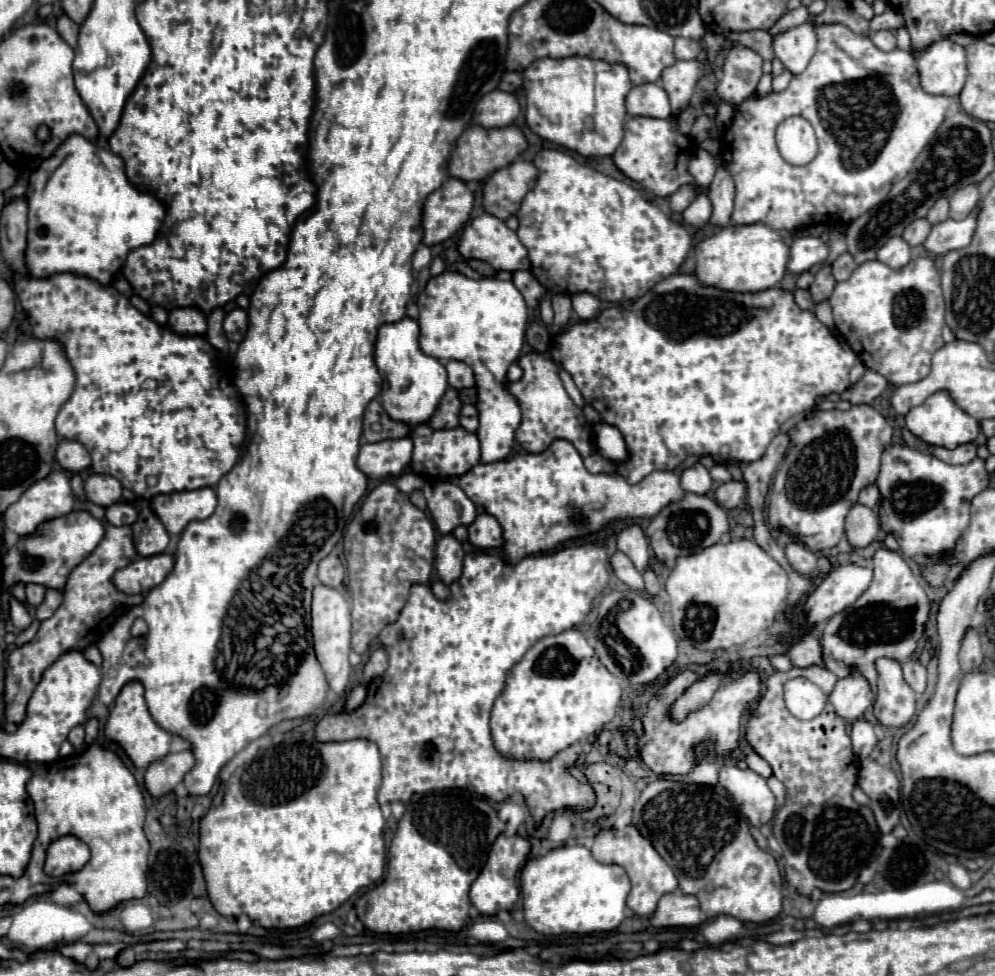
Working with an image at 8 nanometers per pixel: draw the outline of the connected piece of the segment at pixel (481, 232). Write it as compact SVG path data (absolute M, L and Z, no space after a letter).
M483 214L479 218L473 218L465 228L463 228L463 236L459 240L459 254L463 260L483 260L489 262L495 270L507 270L507 272L515 272L515 270L529 270L529 258L527 258L527 250L525 246L519 242L517 234L513 230L509 230L505 226L505 222L501 222L499 218L493 218L491 214Z

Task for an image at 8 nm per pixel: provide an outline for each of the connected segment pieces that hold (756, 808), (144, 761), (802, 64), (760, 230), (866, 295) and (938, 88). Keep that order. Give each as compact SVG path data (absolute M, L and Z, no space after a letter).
M723 766L719 772L719 782L733 796L739 810L753 826L771 822L775 814L775 796L769 790L765 778L761 778L753 770Z
M129 682L117 696L115 706L107 718L105 738L119 744L135 768L147 768L151 762L155 762L157 758L163 758L169 752L169 744L173 736L167 734L163 728L159 728L149 716L147 704L143 700L143 686L139 682Z
M809 22L773 36L775 56L793 74L801 74L807 68L811 56L815 54L815 44L817 38L813 34L813 24Z
M765 224L725 226L695 246L695 276L703 286L717 286L729 292L761 292L779 284L785 276L789 246L781 234Z
M925 256L911 260L905 270L891 270L879 260L857 266L851 278L837 282L829 298L839 334L851 342L851 348L869 370L901 386L919 382L929 374L931 356L945 342L941 328L945 324L945 304L935 260Z
M899 28L897 30L897 48L899 50L905 50L907 54L913 56L915 60L915 66L917 66L917 72L919 72L919 82L921 82L921 88L927 92L927 94L939 94L939 96L959 96L959 92L963 90L963 84L965 84L965 74L967 74L967 66L965 66L965 48L943 38L943 40L937 40L933 44L929 44L927 48L923 50L915 50L913 44L911 44L911 36L905 28Z

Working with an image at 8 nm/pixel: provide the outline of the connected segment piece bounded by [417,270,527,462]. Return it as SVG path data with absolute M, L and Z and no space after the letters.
M445 270L443 274L431 278L425 286L425 290L419 294L417 298L417 306L419 306L419 346L421 350L427 354L427 356L433 356L437 360L459 360L459 362L465 362L473 368L473 374L475 374L475 386L477 386L477 410L479 410L479 430L477 430L477 438L481 442L481 462L497 462L497 458L505 458L511 448L513 448L513 442L515 442L515 432L521 424L521 406L517 402L517 398L511 394L509 390L509 380L507 380L507 370L509 366L521 356L521 350L523 350L523 342L525 342L525 328L527 328L527 304L521 296L521 292L513 286L513 282L503 282L499 278L479 278L479 280L471 280L471 278L465 278L463 274L459 272L453 272L453 270Z

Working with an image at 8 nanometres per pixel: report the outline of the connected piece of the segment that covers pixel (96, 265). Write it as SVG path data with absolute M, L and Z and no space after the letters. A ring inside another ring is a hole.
M73 134L67 138L59 150L69 150L65 160L49 174L49 164L43 162L37 172L31 174L27 186L27 204L29 204L29 234L27 234L27 252L25 262L33 278L49 278L53 274L77 274L87 276L103 286L115 282L121 272L127 254L135 248L149 246L165 218L165 206L149 192L141 192L129 184L125 176L123 162L117 154L97 148L89 140Z

